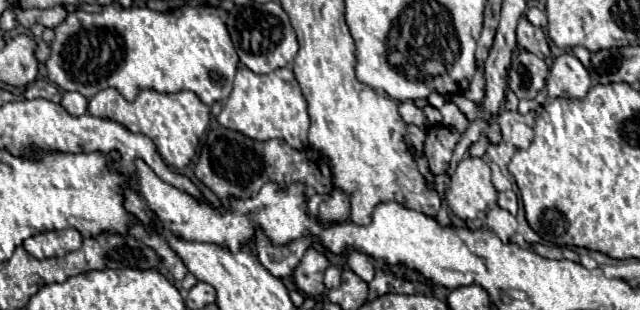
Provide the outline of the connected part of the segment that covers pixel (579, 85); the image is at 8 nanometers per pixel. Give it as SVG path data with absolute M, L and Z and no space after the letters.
M562 54L554 60L550 74L546 78L546 90L550 98L584 98L590 88L588 70L572 54Z

